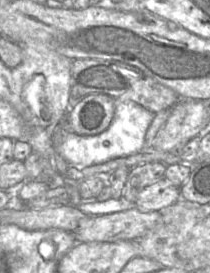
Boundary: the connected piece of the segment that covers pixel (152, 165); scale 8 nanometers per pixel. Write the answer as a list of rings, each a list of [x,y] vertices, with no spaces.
[[[149,162],[130,169],[121,198],[134,206],[139,193],[145,187],[164,177],[166,167],[162,162]]]

